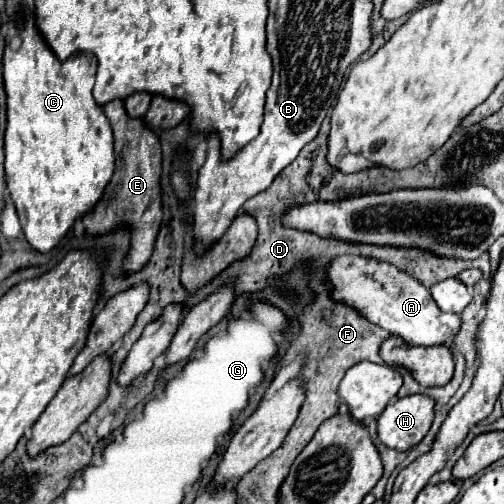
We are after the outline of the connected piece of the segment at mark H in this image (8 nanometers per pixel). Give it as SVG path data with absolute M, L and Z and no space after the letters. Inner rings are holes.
M424 394L398 398L378 416L378 438L396 450L414 448L430 430L434 400Z

